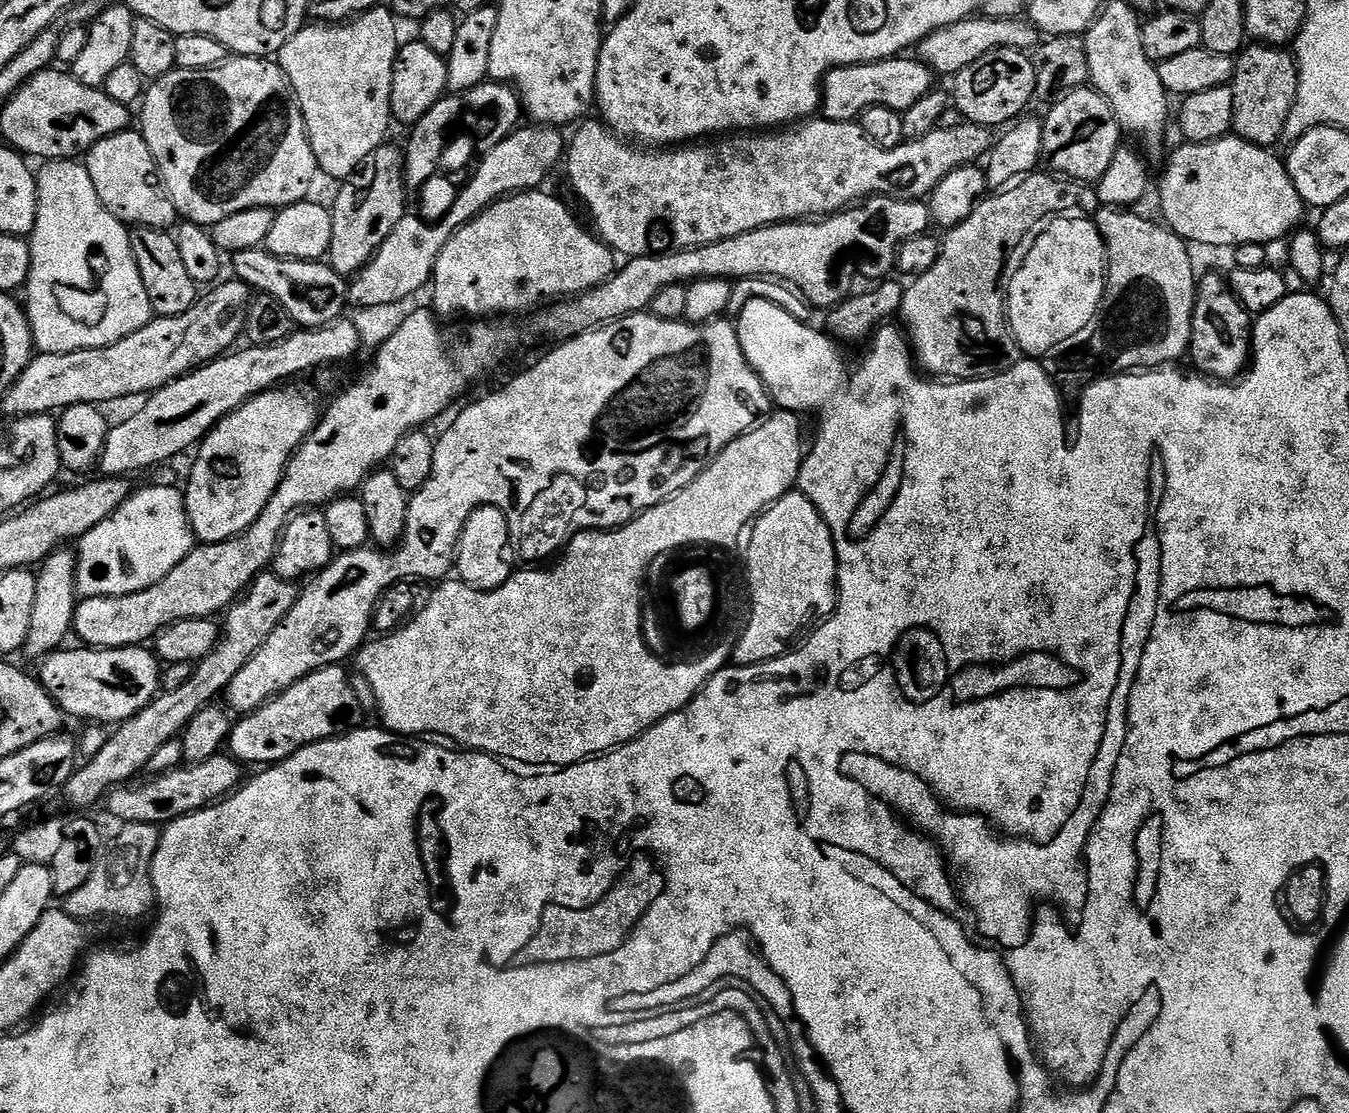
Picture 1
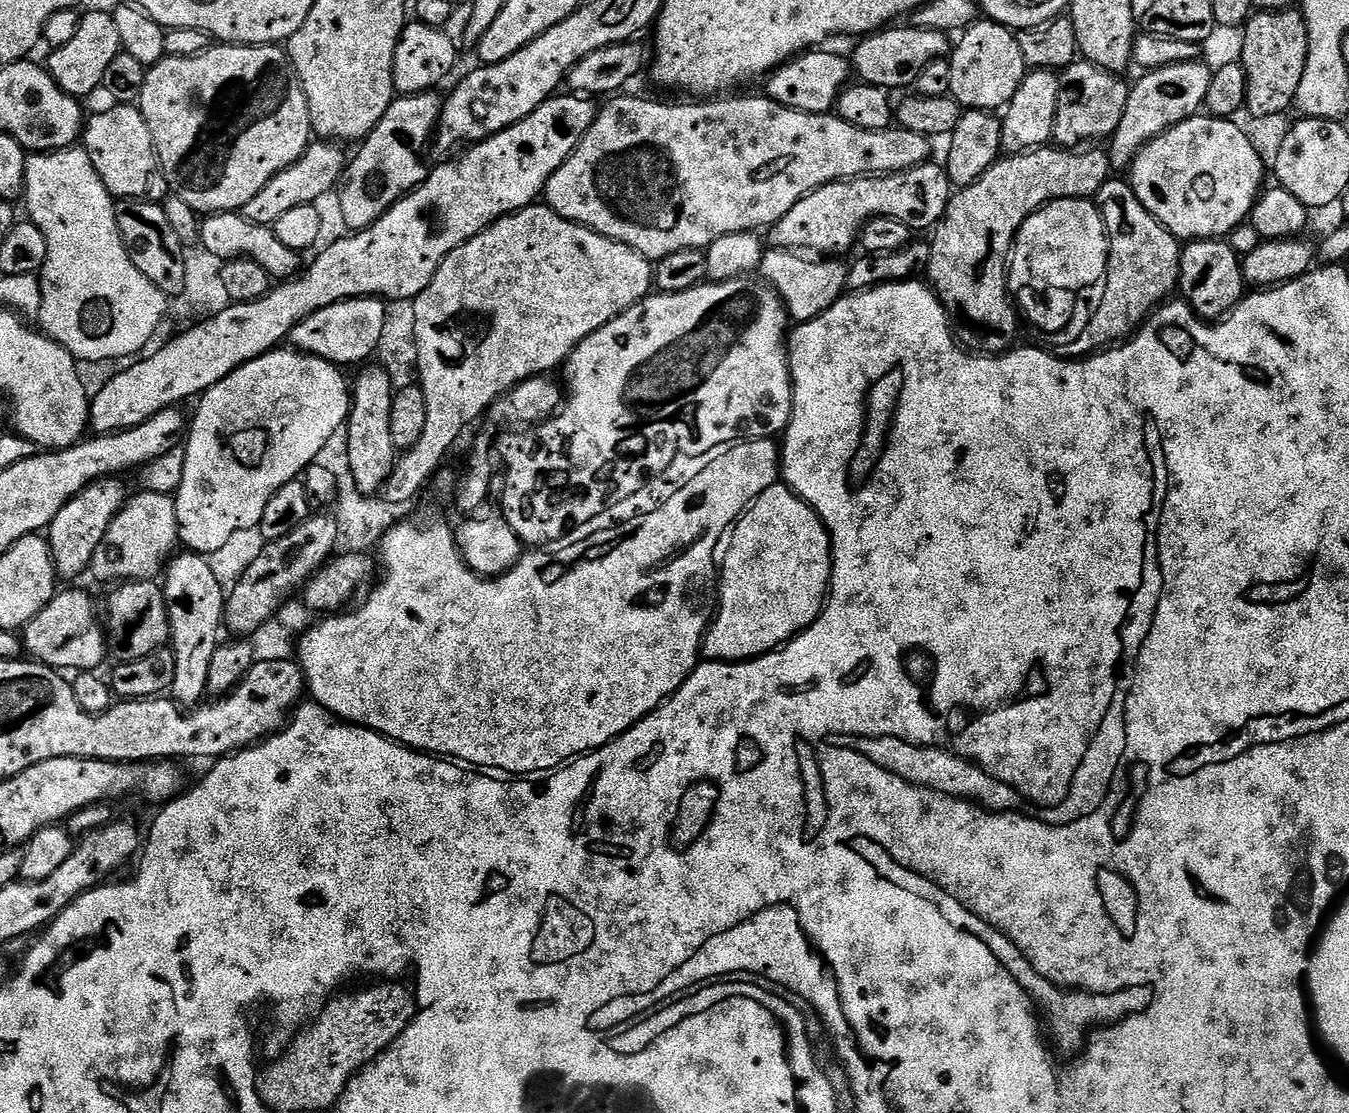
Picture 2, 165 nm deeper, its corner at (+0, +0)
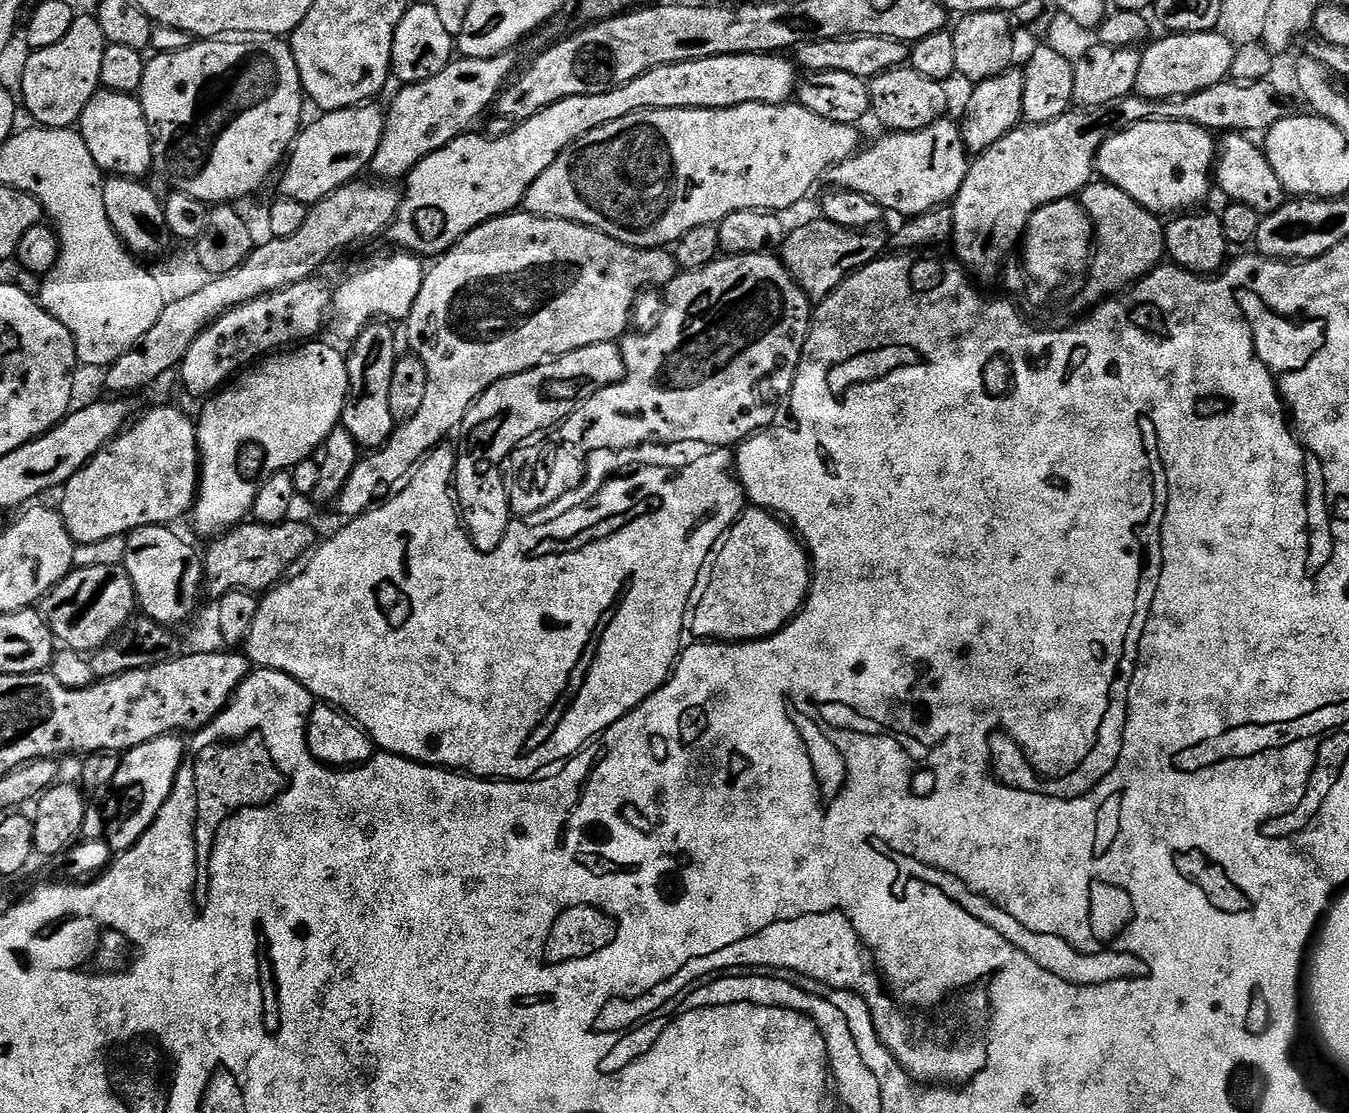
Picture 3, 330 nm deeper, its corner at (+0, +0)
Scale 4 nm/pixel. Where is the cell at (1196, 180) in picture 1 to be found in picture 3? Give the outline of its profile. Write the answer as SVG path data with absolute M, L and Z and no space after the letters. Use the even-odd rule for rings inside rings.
M1142 120L1131 124L1122 132L1114 132L1108 137L1096 155L1095 171L1100 172L1107 183L1118 186L1130 198L1134 198L1149 212L1180 214L1195 209L1208 196L1208 187L1214 184L1214 165L1218 159L1218 144L1213 133L1202 126L1194 126L1181 120Z

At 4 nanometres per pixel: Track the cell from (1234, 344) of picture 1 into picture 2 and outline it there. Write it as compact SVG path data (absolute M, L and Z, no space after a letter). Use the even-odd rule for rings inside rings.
M1227 239L1189 240L1181 247L1178 292L1200 319L1209 322L1227 316L1230 309L1244 299L1244 266Z

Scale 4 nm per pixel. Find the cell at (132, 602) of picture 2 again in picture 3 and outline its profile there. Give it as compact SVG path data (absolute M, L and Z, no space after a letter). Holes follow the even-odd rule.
M123 564L73 567L67 578L55 584L38 605L53 637L63 647L85 654L96 652L109 643L131 621L128 619L137 608L135 588Z

